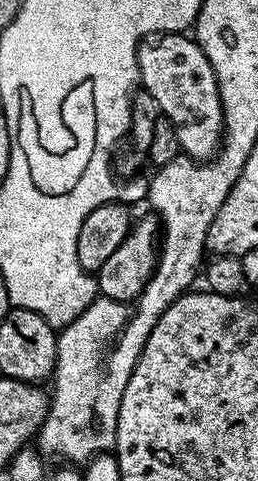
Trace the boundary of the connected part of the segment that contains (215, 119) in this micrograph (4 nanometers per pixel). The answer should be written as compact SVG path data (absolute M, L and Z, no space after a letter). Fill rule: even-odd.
M176 33L173 35L153 35L143 40L137 49L137 65L139 66L139 83L142 90L153 97L159 106L162 118L169 121L173 133L179 142L179 150L188 159L210 161L215 158L223 141L223 106L217 89L217 77L213 73L213 65L209 57L205 57L198 42L190 34Z

